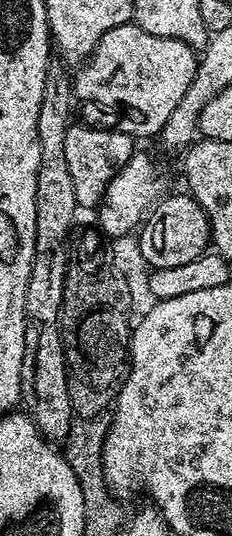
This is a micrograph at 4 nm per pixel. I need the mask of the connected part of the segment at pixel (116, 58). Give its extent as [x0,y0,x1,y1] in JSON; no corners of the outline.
[72,23,198,139]

